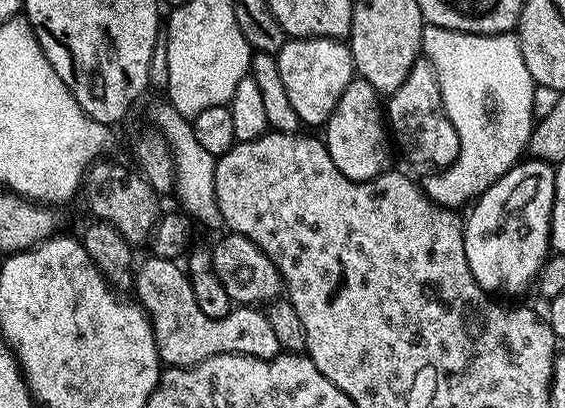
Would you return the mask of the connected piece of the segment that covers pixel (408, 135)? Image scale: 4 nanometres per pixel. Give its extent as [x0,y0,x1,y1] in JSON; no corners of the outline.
[388,60,460,171]

